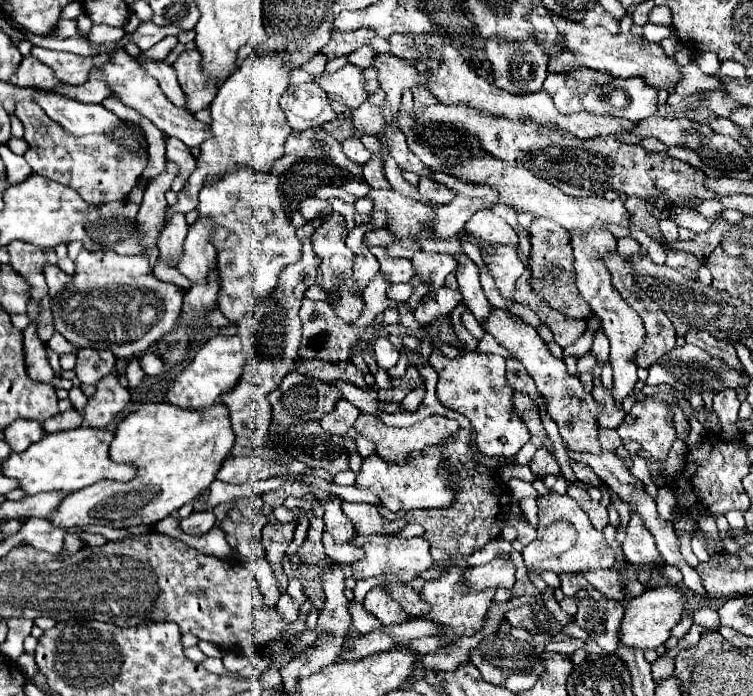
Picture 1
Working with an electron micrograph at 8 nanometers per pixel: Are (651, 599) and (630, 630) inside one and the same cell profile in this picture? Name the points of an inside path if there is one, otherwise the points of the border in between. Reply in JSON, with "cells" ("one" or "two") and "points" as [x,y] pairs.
{"cells":"one","points":[[641,613]]}

